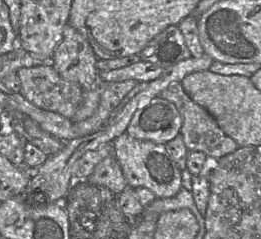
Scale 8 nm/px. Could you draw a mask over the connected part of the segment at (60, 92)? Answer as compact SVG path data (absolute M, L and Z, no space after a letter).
M53 65L21 68L17 74L21 80L21 94L41 109L56 112L71 119L84 102L85 91L80 84L63 78Z

